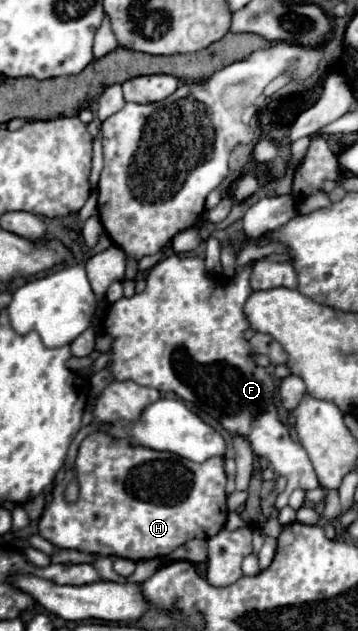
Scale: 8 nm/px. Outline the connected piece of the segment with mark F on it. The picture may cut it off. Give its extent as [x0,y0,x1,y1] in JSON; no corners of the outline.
[103,255,319,491]

